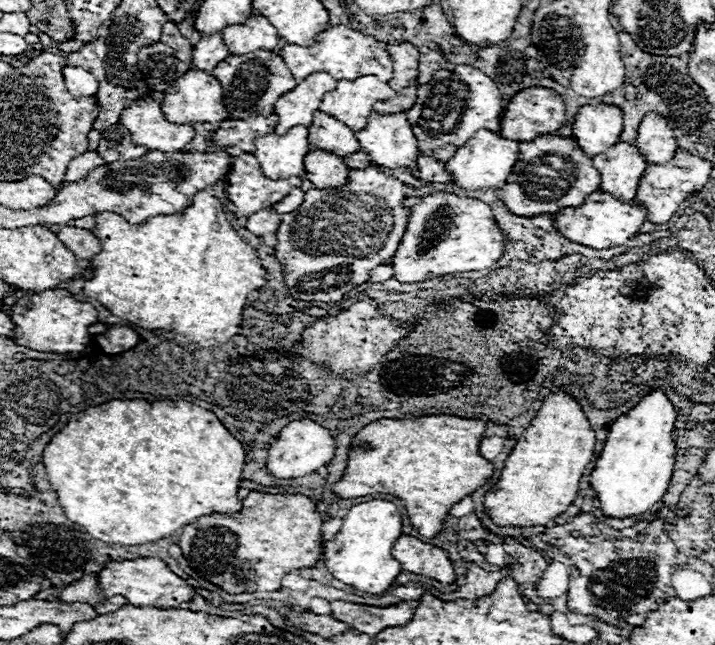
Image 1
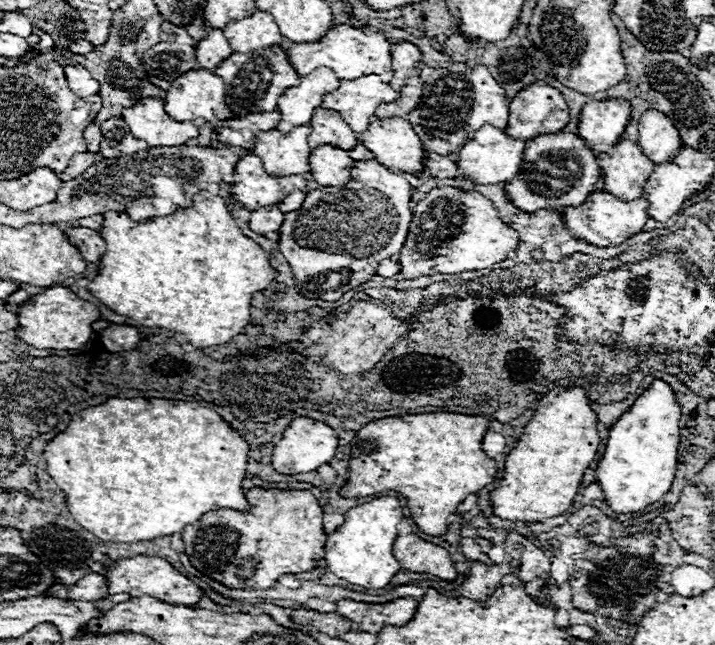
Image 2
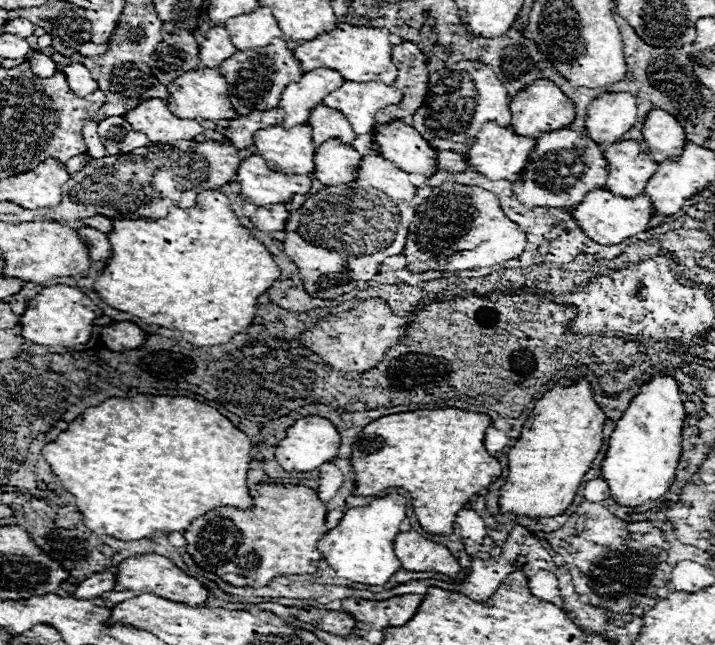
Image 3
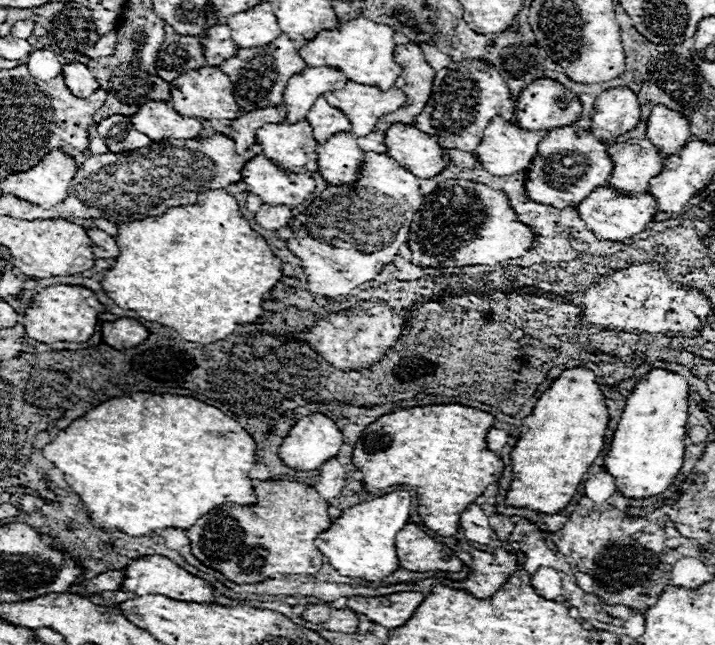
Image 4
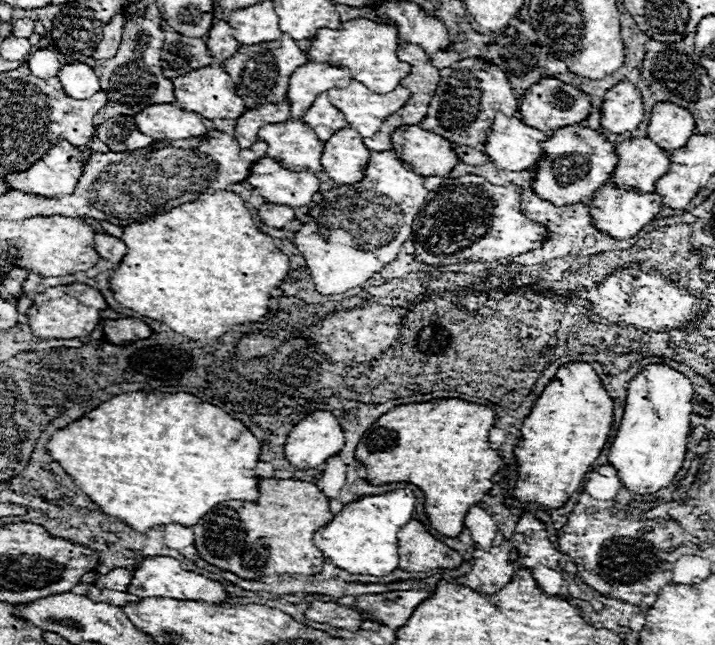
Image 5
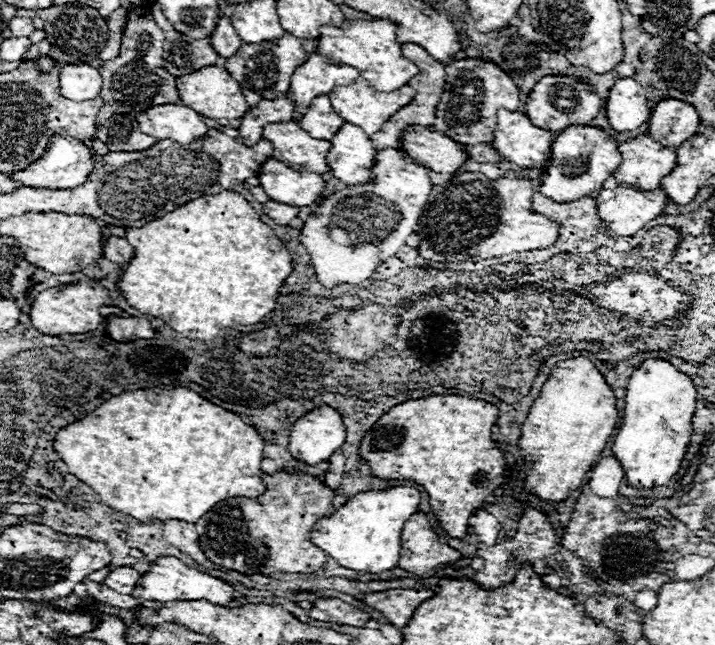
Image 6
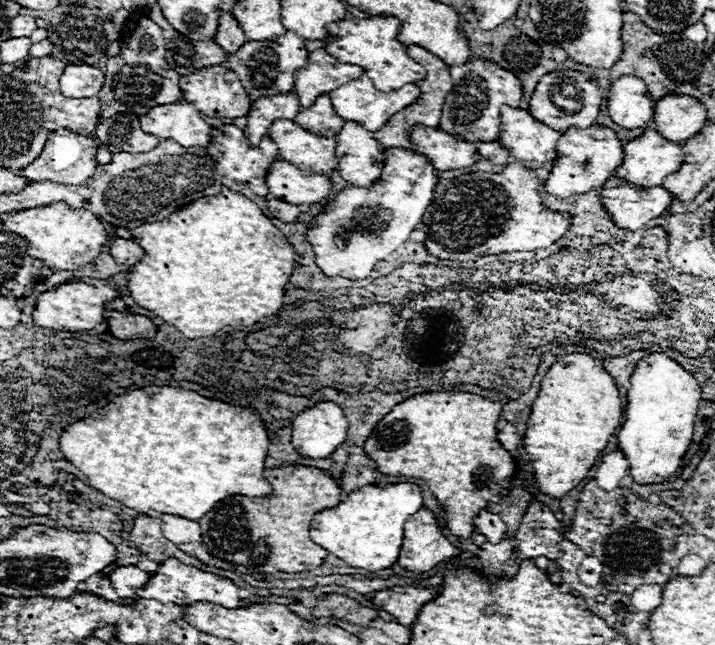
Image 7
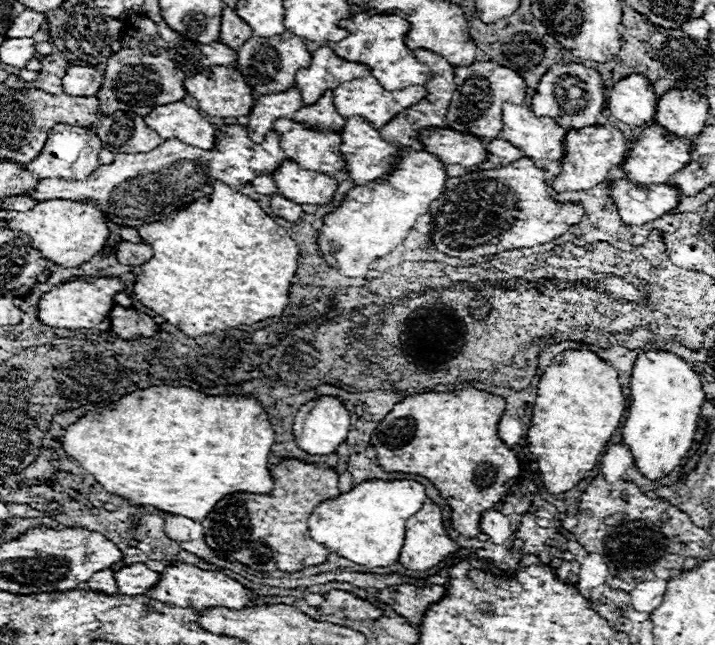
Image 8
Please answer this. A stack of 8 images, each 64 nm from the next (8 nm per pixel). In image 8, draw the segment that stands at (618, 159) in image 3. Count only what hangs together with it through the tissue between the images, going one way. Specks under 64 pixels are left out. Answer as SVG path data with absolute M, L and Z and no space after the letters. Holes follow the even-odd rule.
M652 124L648 128L644 128L644 132L638 136L632 150L628 150L622 170L624 170L626 178L636 184L664 184L670 180L672 174L676 174L690 162L690 148L692 148L690 138L672 136L666 130L662 130L660 126Z

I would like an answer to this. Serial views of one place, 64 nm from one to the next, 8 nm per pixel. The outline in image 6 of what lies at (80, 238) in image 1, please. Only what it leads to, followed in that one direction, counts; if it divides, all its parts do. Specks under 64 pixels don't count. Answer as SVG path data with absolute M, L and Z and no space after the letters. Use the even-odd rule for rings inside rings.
M110 236L104 242L104 256L116 264L128 264L134 258L134 246L126 238Z

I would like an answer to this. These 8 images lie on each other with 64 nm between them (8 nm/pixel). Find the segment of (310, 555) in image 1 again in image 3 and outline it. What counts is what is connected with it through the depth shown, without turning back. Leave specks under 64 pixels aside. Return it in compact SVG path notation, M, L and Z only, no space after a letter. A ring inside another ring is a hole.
M252 484L250 494L254 496L254 504L246 510L222 506L206 512L190 524L190 528L184 532L184 538L188 542L188 554L194 558L194 562L212 574L218 574L232 586L260 588L278 576L314 574L322 560L322 552L316 548L316 542L328 532L324 502L312 488L300 484Z

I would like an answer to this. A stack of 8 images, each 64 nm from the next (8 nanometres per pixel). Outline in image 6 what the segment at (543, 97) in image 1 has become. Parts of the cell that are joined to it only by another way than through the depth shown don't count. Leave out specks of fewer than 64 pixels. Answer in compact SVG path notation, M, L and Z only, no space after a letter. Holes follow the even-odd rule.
M544 76L526 100L526 116L540 128L560 132L568 126L588 126L596 118L600 106L602 100L588 82L576 76Z

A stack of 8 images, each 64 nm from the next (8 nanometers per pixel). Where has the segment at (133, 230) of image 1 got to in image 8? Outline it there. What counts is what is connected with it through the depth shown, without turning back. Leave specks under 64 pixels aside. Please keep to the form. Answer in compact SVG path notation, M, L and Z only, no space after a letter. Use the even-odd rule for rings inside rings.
M222 182L212 184L212 194L192 202L180 212L172 212L162 222L144 224L138 232L154 248L154 256L142 266L142 274L134 284L134 296L176 324L188 336L204 336L216 330L236 328L238 324L254 324L272 316L280 316L288 306L292 278L298 266L298 248L288 232L278 226L252 198L232 192Z

